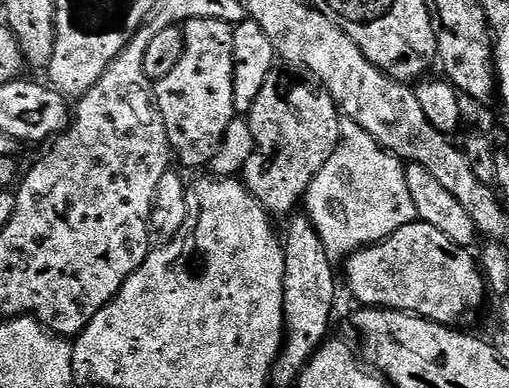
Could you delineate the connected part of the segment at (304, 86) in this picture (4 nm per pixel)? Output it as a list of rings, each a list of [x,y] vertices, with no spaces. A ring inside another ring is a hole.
[[[273,71],[266,75],[266,84],[263,85],[258,99],[254,99],[254,107],[246,114],[248,126],[254,135],[254,151],[250,159],[246,159],[246,167],[242,174],[243,183],[254,195],[254,199],[258,199],[258,203],[262,203],[266,212],[276,219],[287,218],[295,210],[292,208],[299,201],[301,204],[305,200],[310,183],[316,178],[318,171],[322,171],[326,159],[330,159],[330,155],[340,146],[342,140],[342,114],[324,86],[295,72],[280,72]]]

